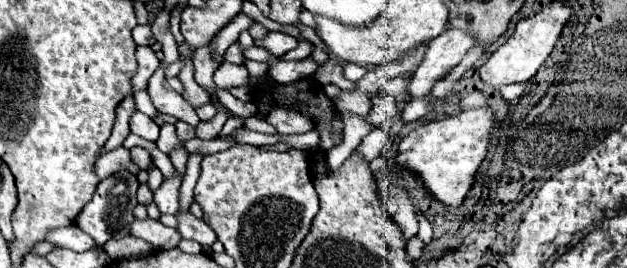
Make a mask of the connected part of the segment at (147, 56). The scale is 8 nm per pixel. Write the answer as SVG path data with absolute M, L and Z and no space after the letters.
M138 46L136 60L138 60L138 70L132 78L132 90L146 90L146 84L148 84L150 76L158 70L160 60L154 56L150 46Z

